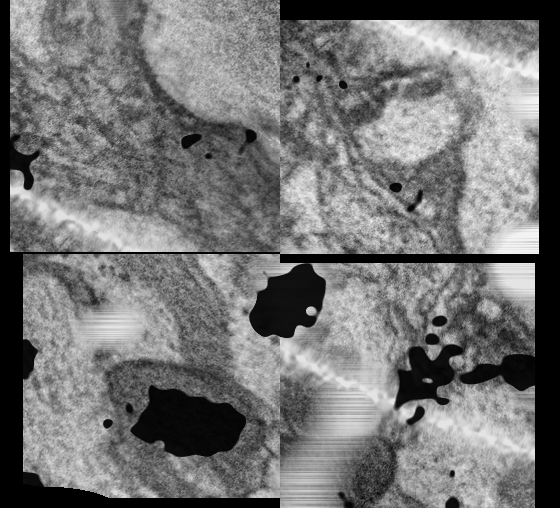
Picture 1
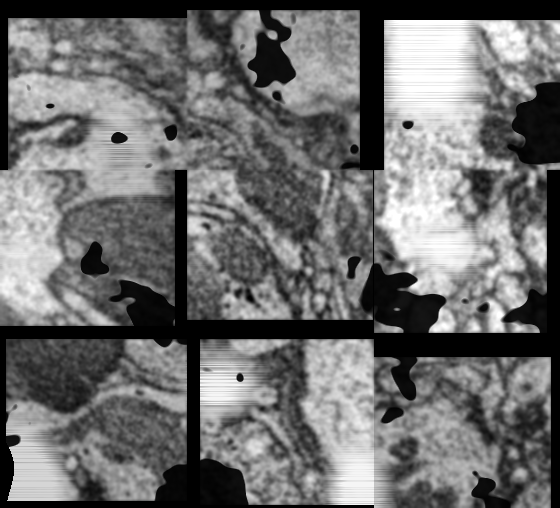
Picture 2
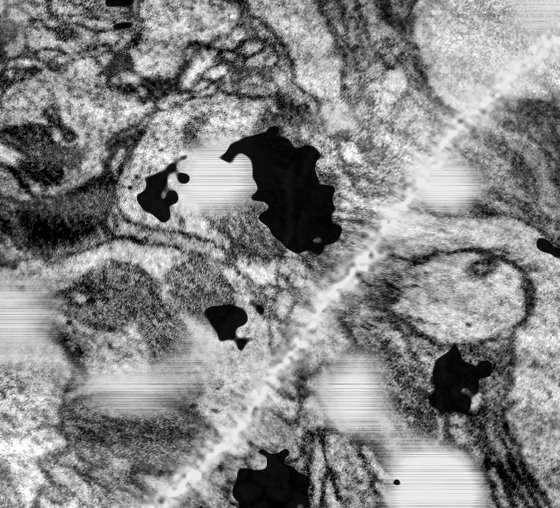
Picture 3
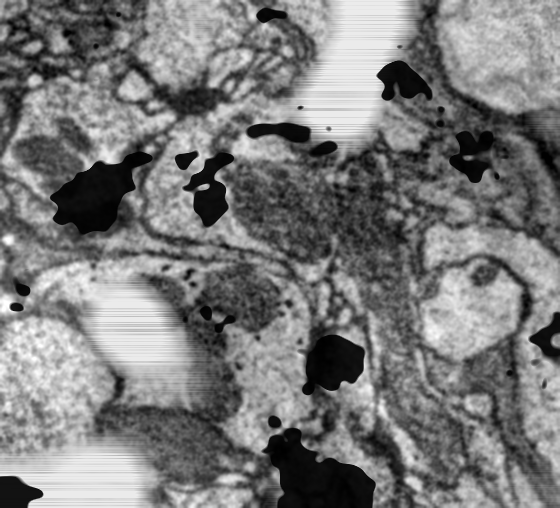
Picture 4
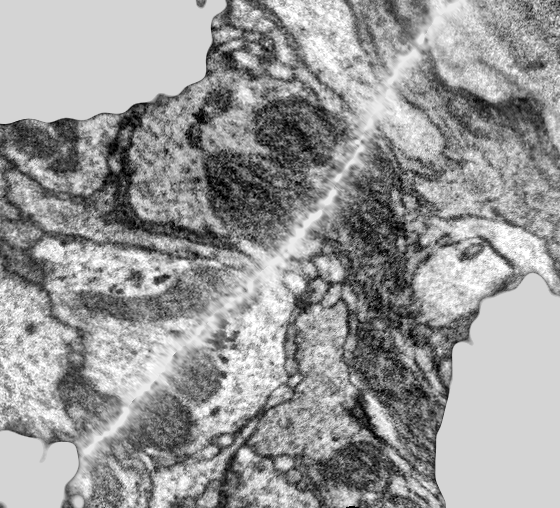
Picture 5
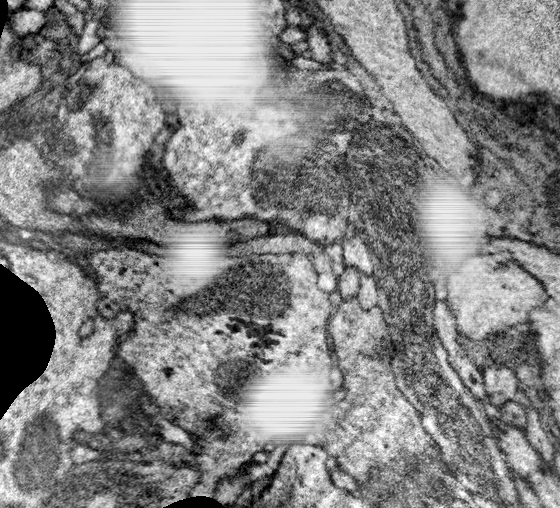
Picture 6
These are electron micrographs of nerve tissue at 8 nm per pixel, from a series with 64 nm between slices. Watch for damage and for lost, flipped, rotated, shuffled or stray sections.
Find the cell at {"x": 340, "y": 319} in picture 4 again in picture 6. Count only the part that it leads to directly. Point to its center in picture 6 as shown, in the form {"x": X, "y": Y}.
{"x": 368, "y": 293}

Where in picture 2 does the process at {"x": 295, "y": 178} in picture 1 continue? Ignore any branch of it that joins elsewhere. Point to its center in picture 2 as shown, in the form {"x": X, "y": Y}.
{"x": 496, "y": 224}

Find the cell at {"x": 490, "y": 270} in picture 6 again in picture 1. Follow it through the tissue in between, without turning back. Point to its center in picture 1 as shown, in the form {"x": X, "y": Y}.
{"x": 409, "y": 119}

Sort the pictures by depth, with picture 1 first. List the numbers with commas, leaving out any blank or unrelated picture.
1, 2, 3, 4, 5, 6

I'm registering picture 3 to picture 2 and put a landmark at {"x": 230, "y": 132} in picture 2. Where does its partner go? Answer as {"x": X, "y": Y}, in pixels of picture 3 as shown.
{"x": 406, "y": 154}

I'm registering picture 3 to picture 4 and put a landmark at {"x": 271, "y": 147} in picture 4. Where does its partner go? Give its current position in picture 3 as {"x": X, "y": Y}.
{"x": 235, "y": 135}

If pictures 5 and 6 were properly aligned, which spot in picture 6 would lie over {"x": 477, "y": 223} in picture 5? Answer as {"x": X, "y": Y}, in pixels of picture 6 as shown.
{"x": 499, "y": 239}

